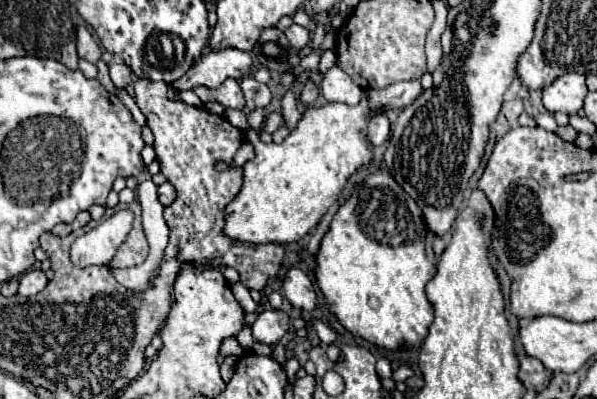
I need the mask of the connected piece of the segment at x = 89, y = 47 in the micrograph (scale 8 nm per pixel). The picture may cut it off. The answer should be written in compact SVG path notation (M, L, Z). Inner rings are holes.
M85 26L77 28L77 52L81 58L85 58L89 62L99 62L99 58L101 58L101 48Z

